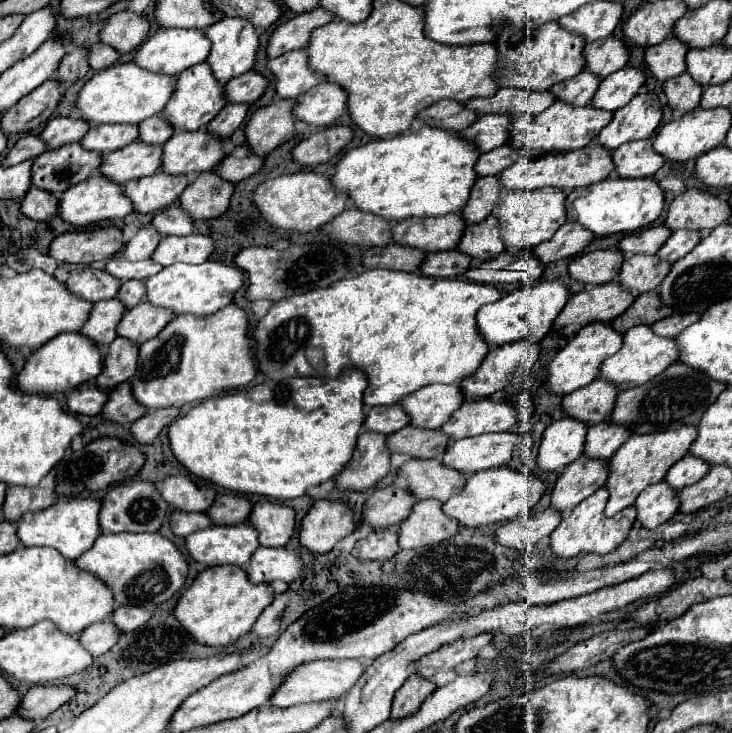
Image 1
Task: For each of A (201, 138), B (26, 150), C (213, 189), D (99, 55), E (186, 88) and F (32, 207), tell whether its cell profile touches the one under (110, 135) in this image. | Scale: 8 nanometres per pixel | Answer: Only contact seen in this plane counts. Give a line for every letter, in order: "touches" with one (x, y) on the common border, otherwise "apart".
A: apart
B: apart
C: apart
D: apart
E: apart
F: apart

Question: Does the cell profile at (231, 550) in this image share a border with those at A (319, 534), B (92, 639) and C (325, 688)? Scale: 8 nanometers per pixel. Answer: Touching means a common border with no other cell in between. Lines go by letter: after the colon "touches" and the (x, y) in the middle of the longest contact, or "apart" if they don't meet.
A: apart
B: apart
C: apart

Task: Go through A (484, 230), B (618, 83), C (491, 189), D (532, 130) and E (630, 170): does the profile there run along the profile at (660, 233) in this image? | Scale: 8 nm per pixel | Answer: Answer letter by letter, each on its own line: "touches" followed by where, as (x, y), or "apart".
A: apart
B: apart
C: apart
D: apart
E: apart

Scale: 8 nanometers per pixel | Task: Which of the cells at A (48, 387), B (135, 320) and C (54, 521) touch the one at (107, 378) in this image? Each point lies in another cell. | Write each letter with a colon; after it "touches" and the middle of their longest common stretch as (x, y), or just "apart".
A: touches (102, 364)
B: touches (128, 339)
C: apart

